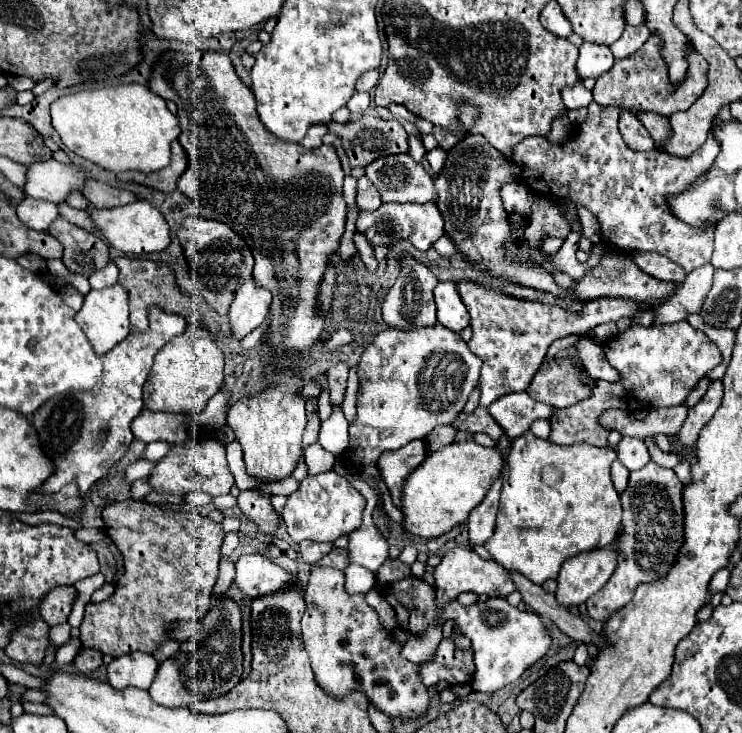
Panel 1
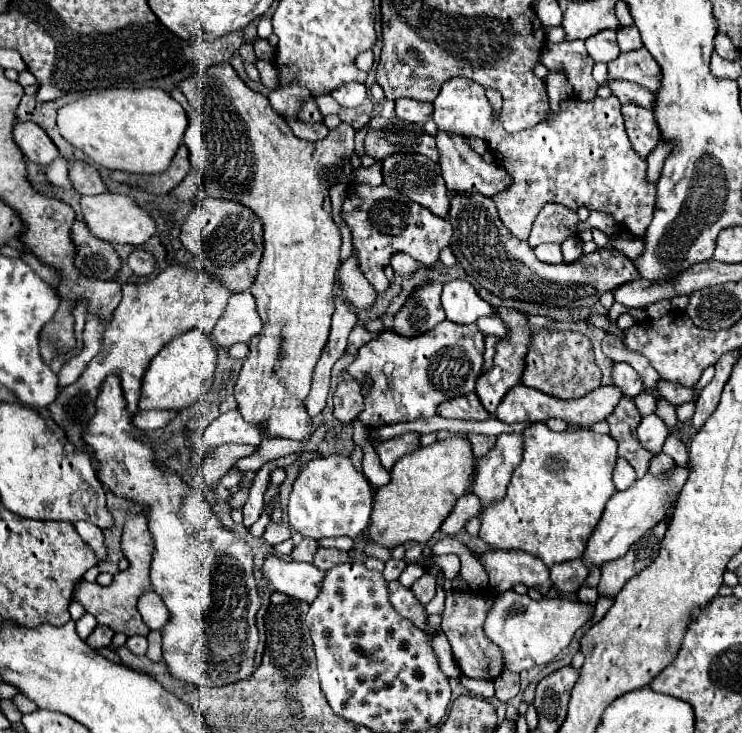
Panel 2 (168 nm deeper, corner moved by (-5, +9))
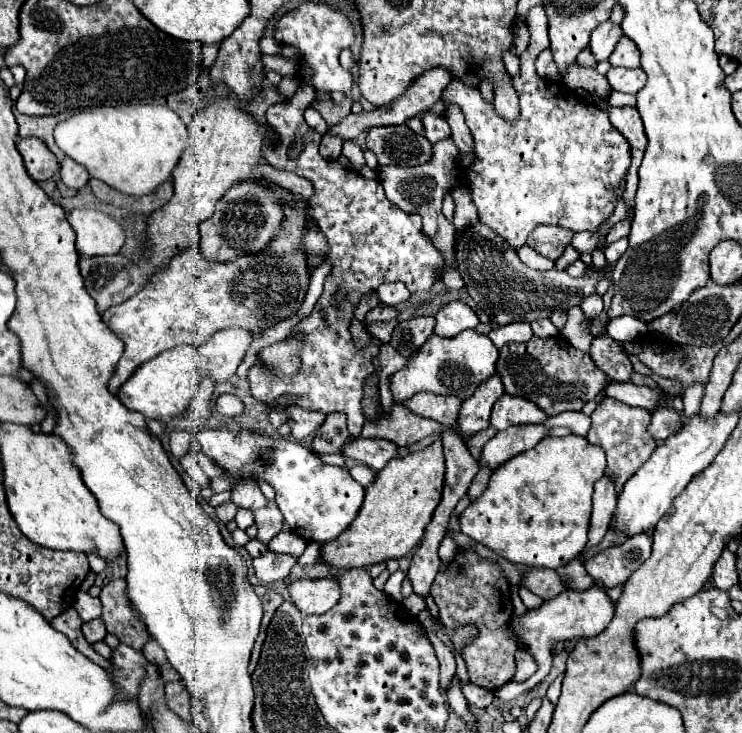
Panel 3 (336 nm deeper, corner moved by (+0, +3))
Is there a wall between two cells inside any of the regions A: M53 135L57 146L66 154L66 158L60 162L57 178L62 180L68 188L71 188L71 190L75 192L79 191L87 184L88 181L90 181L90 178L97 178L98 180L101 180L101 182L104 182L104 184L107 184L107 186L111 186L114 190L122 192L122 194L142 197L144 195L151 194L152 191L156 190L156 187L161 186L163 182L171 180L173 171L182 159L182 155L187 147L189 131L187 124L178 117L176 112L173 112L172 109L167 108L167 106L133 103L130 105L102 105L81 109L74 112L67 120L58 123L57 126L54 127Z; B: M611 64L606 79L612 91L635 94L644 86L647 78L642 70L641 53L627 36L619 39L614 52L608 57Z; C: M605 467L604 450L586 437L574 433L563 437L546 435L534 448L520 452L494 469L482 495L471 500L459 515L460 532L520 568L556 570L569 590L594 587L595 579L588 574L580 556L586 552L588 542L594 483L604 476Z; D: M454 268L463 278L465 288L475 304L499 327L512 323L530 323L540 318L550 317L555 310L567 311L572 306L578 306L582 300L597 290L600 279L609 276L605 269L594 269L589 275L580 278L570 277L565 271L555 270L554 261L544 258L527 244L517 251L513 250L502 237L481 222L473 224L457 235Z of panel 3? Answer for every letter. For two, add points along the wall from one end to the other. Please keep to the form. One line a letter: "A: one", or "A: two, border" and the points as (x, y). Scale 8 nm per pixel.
A: two, border (66, 156), (68, 155), (81, 164), (91, 177)
B: two, border (641, 66), (632, 68), (612, 67)
C: two, border (579, 558), (571, 559), (556, 570)
D: two, border (517, 251), (519, 259), (530, 268), (536, 270), (554, 269)

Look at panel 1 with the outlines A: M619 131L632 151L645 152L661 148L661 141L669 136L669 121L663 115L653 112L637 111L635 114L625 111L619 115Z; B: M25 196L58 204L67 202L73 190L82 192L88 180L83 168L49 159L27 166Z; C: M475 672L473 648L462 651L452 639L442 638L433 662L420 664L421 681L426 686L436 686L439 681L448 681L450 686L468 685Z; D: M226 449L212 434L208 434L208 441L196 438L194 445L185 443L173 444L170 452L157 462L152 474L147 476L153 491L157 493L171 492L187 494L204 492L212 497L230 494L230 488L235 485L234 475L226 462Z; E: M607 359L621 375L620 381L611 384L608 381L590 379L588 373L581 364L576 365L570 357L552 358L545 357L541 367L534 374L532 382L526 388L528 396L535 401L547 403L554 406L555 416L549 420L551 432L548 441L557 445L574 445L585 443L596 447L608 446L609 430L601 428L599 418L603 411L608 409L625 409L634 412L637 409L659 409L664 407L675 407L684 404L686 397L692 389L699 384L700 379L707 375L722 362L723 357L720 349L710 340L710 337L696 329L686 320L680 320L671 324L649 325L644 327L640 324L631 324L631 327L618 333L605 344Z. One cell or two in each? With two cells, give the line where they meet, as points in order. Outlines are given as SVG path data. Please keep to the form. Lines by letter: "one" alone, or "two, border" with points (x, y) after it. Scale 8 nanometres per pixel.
A: two, border (635, 113), (635, 117), (653, 138), (655, 147)
B: one
C: one
D: one
E: two, border (590, 379), (591, 393), (586, 398), (570, 406), (557, 409)

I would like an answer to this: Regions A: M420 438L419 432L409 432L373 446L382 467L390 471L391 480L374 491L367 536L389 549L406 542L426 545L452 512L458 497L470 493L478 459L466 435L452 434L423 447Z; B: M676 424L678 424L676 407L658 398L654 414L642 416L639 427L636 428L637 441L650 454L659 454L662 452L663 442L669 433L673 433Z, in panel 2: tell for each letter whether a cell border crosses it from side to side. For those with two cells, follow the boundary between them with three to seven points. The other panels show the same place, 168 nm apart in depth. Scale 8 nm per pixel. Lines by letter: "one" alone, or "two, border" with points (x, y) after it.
A: two, border (420, 447), (403, 455), (392, 466), (390, 471)
B: two, border (654, 414), (667, 426), (668, 433)

